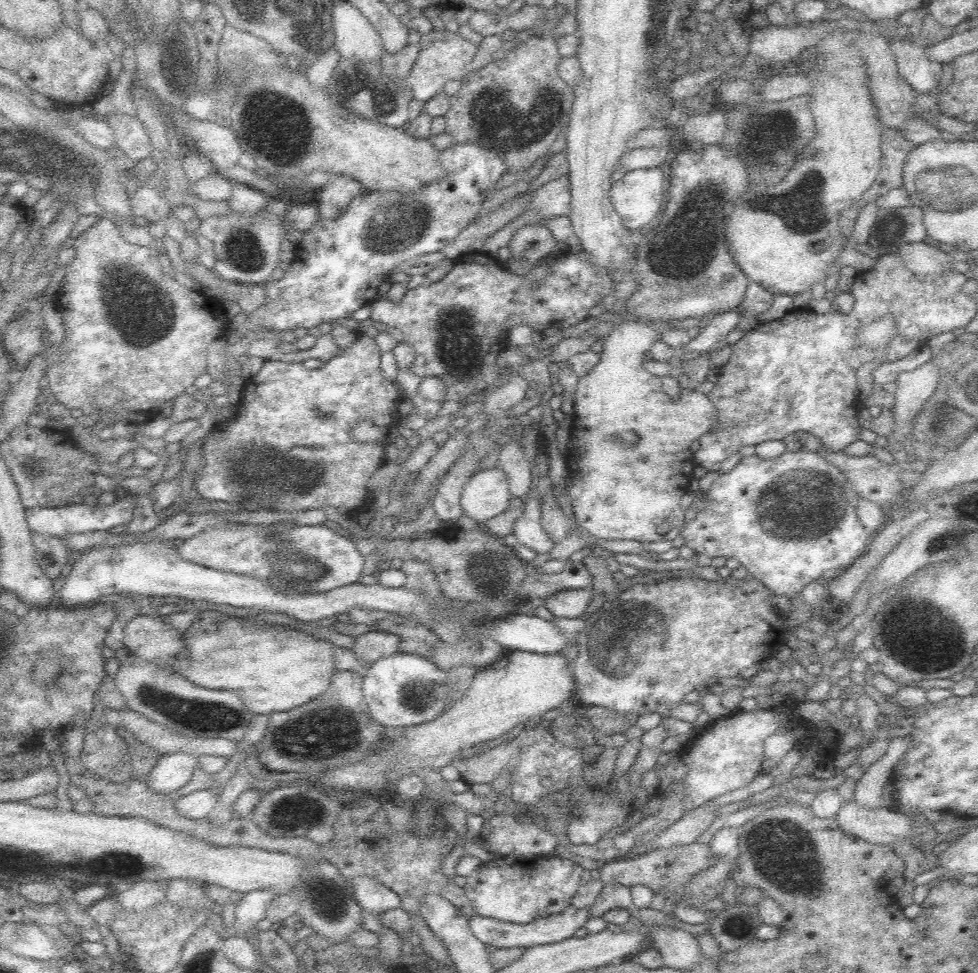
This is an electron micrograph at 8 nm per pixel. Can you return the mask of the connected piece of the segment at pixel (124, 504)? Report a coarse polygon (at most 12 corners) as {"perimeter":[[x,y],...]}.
{"perimeter":[[136,498],[89,506],[80,500],[25,510],[29,529],[44,536],[127,525]]}

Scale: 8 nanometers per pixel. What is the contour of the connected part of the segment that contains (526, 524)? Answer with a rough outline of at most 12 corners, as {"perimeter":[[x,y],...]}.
{"perimeter":[[529,494],[512,534],[518,544],[537,554],[550,553],[555,544],[541,525],[542,498]]}

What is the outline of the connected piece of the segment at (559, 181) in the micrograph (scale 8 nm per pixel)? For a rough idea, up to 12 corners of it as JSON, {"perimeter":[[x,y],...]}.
{"perimeter":[[568,174],[532,194],[525,216],[543,220],[569,215]]}

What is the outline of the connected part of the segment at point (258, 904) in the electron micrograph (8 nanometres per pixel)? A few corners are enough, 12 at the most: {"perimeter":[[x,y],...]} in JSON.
{"perimeter":[[254,890],[235,908],[233,932],[251,935],[280,892]]}

